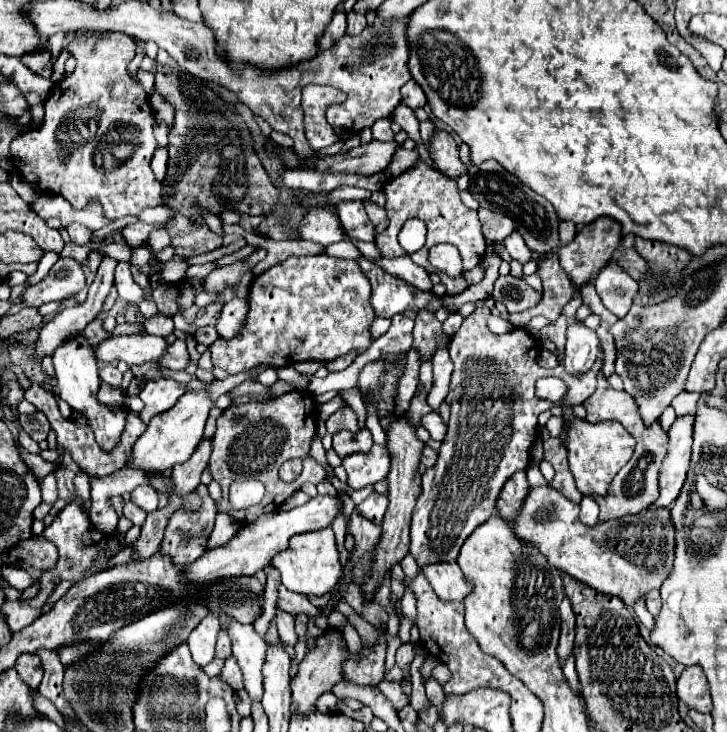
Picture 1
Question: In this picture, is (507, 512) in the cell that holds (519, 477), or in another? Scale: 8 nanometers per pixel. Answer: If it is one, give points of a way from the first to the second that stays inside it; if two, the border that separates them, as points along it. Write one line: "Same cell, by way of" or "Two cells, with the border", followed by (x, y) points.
Same cell, by way of (518, 495)

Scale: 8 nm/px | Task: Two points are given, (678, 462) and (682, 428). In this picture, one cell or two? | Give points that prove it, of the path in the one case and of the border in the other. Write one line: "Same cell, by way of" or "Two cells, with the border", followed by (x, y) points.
Same cell, by way of (681, 445)

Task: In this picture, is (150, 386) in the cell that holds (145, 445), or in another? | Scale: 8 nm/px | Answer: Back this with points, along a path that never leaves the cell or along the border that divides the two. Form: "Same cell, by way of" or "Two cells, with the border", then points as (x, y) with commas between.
Two cells, with the border (147, 425), (149, 425), (149, 421), (154, 416), (173, 408), (174, 404), (177, 404), (177, 401), (187, 391)

